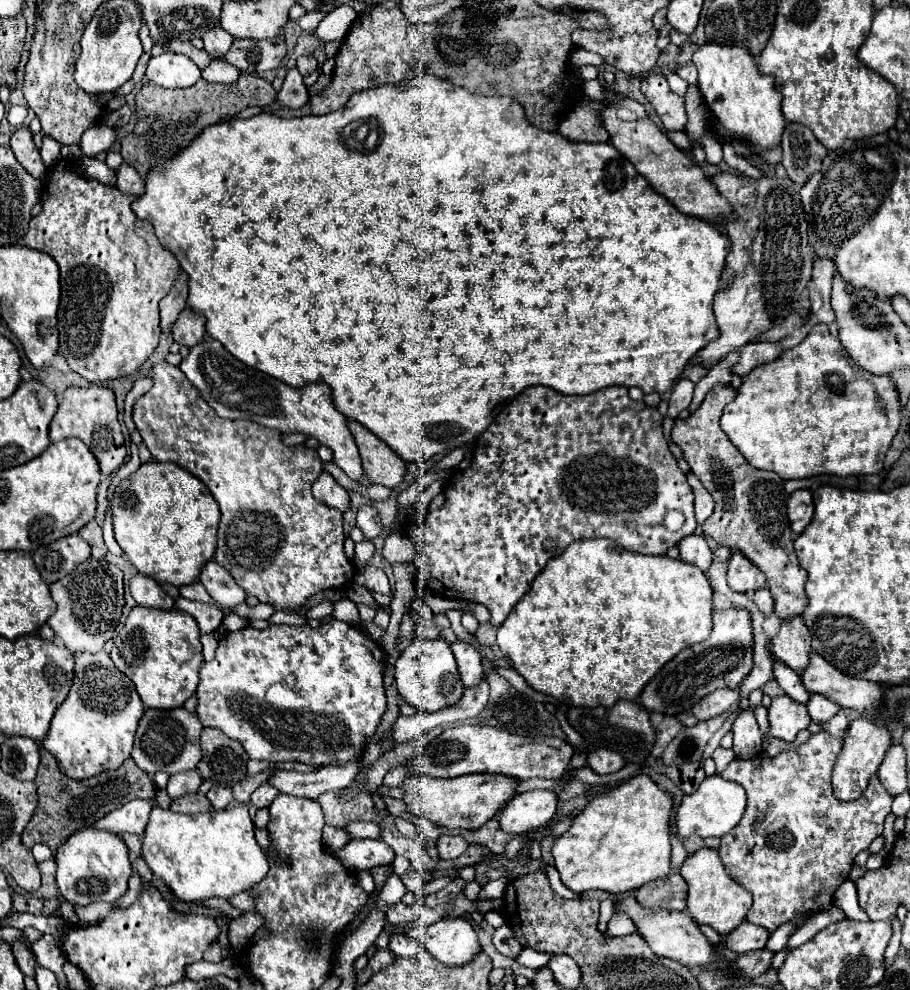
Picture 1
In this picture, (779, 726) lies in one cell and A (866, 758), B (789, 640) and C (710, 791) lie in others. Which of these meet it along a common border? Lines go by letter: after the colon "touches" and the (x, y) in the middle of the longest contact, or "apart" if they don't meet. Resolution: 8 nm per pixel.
A: apart
B: apart
C: apart

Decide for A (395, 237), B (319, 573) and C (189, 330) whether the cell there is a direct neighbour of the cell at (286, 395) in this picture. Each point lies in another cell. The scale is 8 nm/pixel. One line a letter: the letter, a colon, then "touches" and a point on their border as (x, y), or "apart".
A: touches (276, 377)
B: touches (219, 415)
C: touches (197, 342)

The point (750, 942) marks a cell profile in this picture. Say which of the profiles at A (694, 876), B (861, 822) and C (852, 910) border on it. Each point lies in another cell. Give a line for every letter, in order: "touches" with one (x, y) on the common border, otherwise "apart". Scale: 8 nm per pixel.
A: touches (735, 927)
B: touches (757, 926)
C: apart

